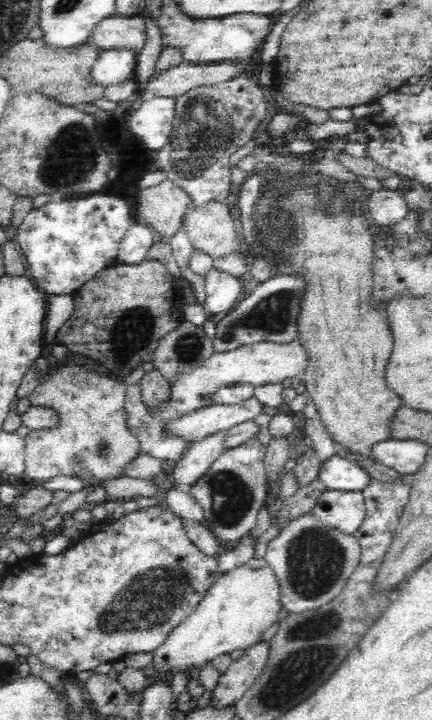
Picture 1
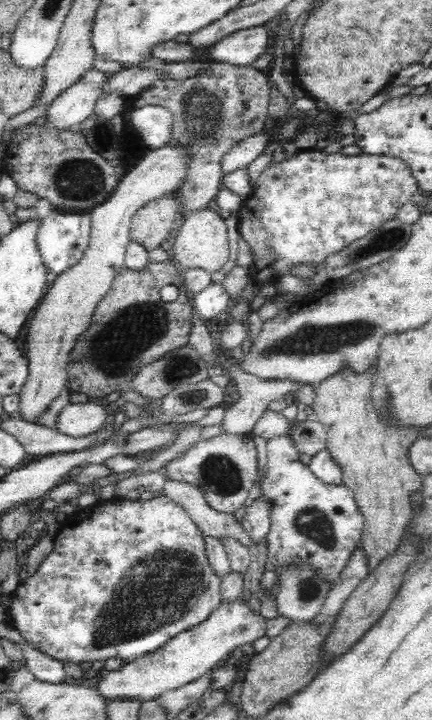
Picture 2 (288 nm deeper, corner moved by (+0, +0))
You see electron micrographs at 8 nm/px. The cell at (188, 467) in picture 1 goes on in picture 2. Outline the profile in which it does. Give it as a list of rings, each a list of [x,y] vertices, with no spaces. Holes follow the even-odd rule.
[[[230,368],[234,386],[240,392],[240,400],[224,414],[220,424],[226,436],[250,436],[266,408],[272,406],[276,398],[284,398],[286,394],[294,394],[298,384],[290,382],[262,382],[248,374],[242,374],[240,368]]]

